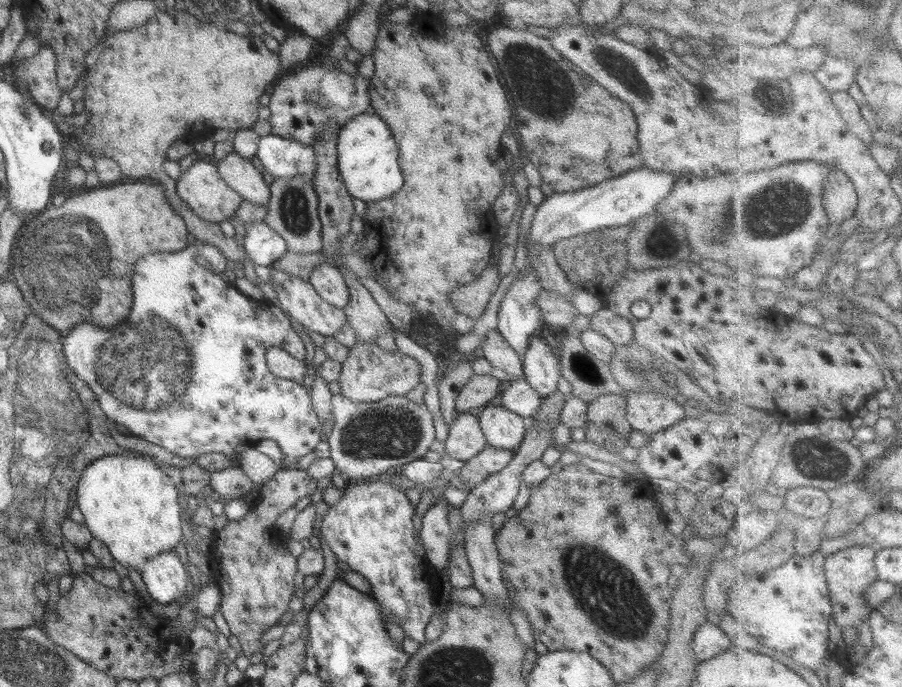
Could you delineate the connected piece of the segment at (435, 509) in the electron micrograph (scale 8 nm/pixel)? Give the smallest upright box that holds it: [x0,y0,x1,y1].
[419,497,452,570]

